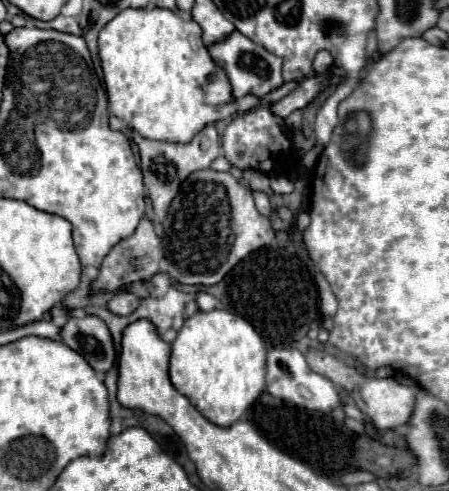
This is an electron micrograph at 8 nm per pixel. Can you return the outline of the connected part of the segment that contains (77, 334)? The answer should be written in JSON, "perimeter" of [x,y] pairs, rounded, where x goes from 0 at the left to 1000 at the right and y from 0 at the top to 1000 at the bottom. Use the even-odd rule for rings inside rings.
{"perimeter":[[[216,642],[154,646],[136,666],[136,695],[171,715],[216,760],[234,760],[256,739],[256,707],[238,662]]]}

